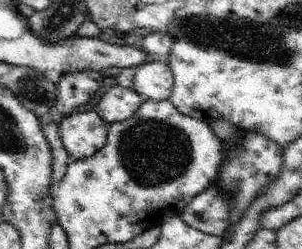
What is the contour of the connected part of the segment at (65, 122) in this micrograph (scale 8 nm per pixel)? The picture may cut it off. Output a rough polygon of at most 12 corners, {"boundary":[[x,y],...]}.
{"boundary":[[95,110],[59,118],[75,160],[106,143],[108,125]]}

